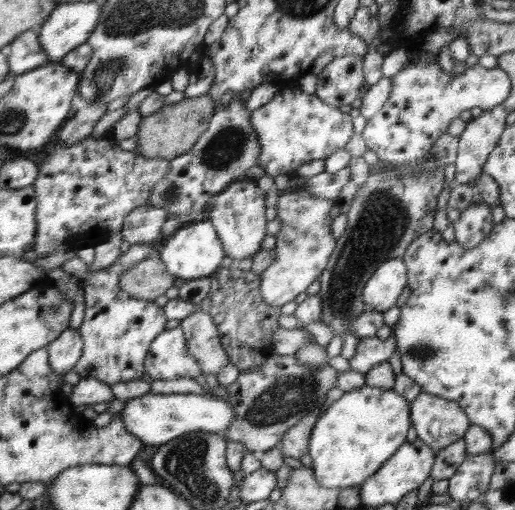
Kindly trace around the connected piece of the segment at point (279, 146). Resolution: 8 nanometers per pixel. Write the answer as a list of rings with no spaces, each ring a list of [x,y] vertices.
[[[288,89],[285,92],[277,93],[269,103],[253,111],[252,122],[262,142],[262,161],[258,162],[258,166],[262,166],[266,175],[272,177],[280,174],[294,175],[302,163],[308,163],[314,159],[326,159],[337,149],[344,148],[352,137],[350,114],[342,113],[340,109],[326,104],[315,94],[307,95],[301,89],[296,89],[296,91]]]

